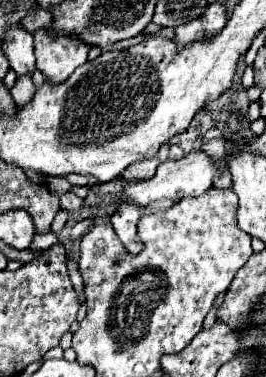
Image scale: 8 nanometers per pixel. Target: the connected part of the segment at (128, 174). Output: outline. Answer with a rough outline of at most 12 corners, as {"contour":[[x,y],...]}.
{"contour":[[168,145],[156,157],[124,169],[120,179],[146,181],[154,177],[156,167],[166,161]]}

